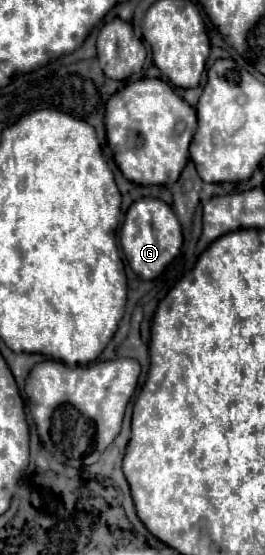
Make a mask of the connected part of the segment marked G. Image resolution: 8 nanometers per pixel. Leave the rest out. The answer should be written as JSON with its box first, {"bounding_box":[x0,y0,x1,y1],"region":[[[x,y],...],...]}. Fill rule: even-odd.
{"bounding_box":[120,198,182,280],"region":[[[142,198],[126,212],[124,224],[120,230],[120,244],[122,252],[130,264],[130,268],[142,278],[142,280],[154,280],[166,267],[178,256],[182,246],[182,228],[172,212],[172,208],[160,199]]]}

